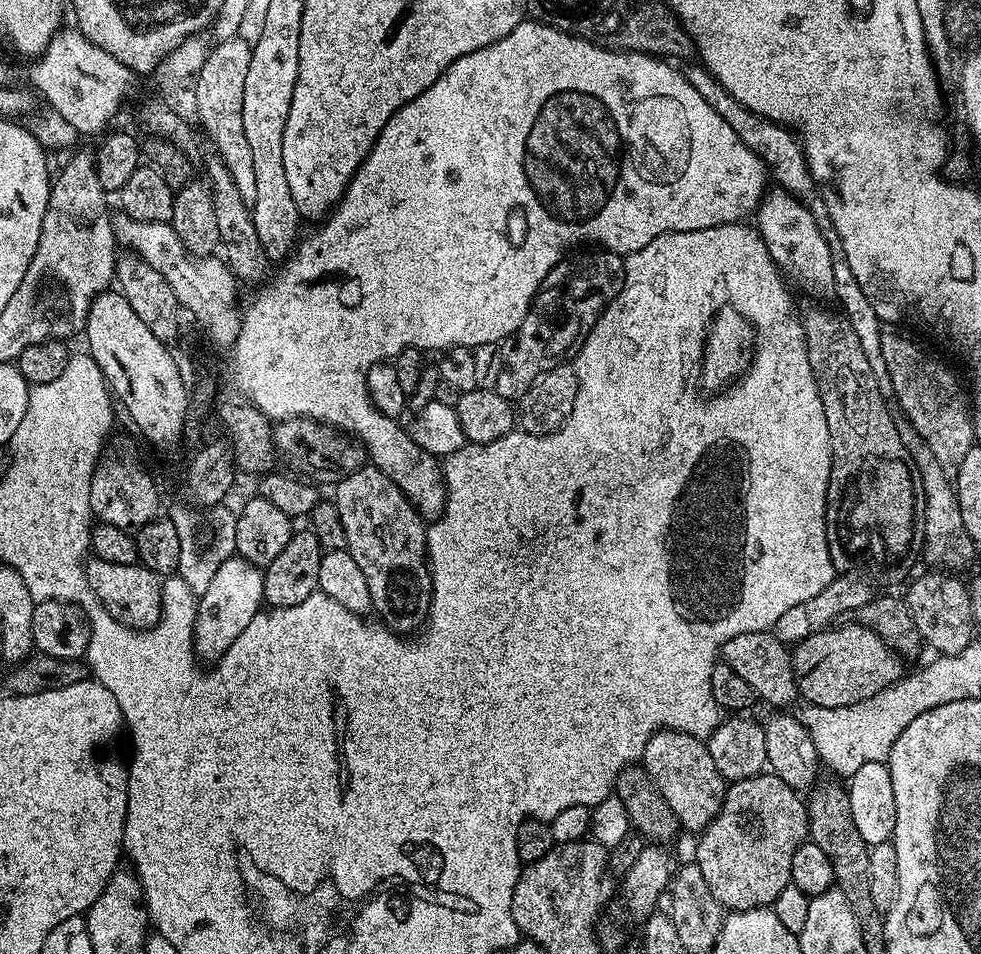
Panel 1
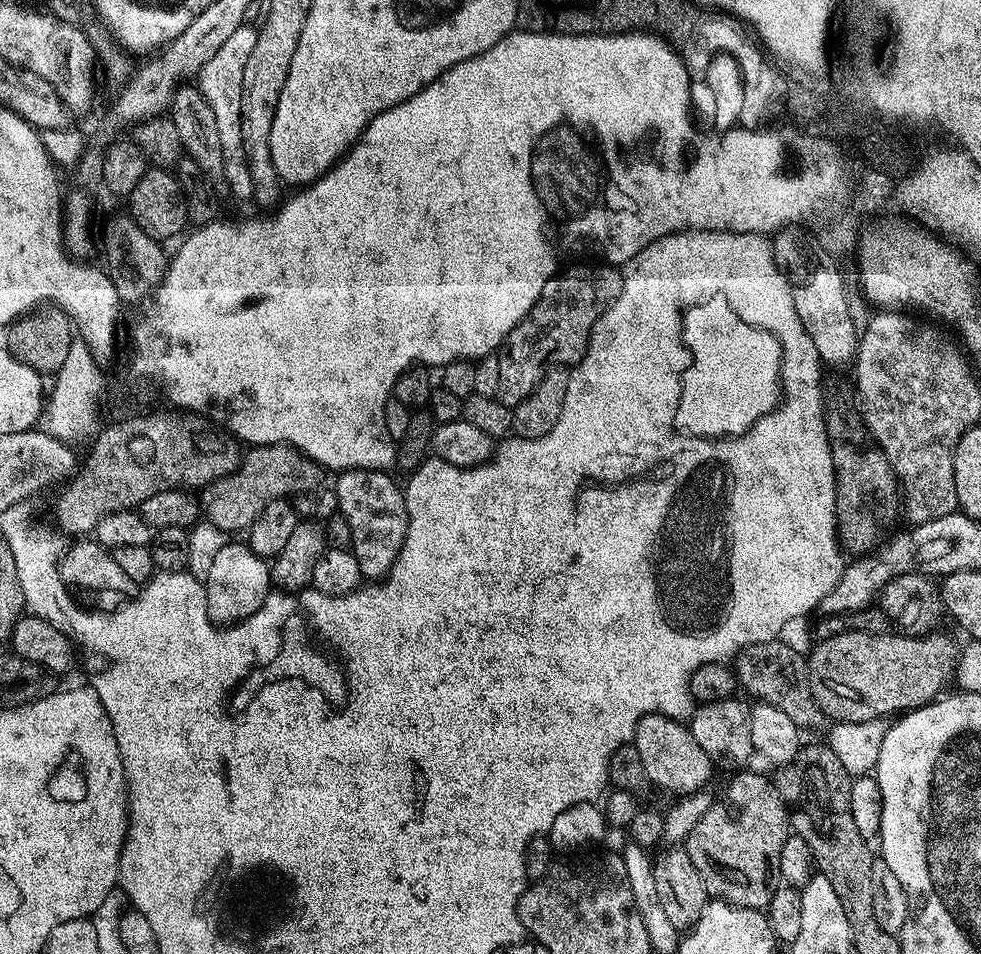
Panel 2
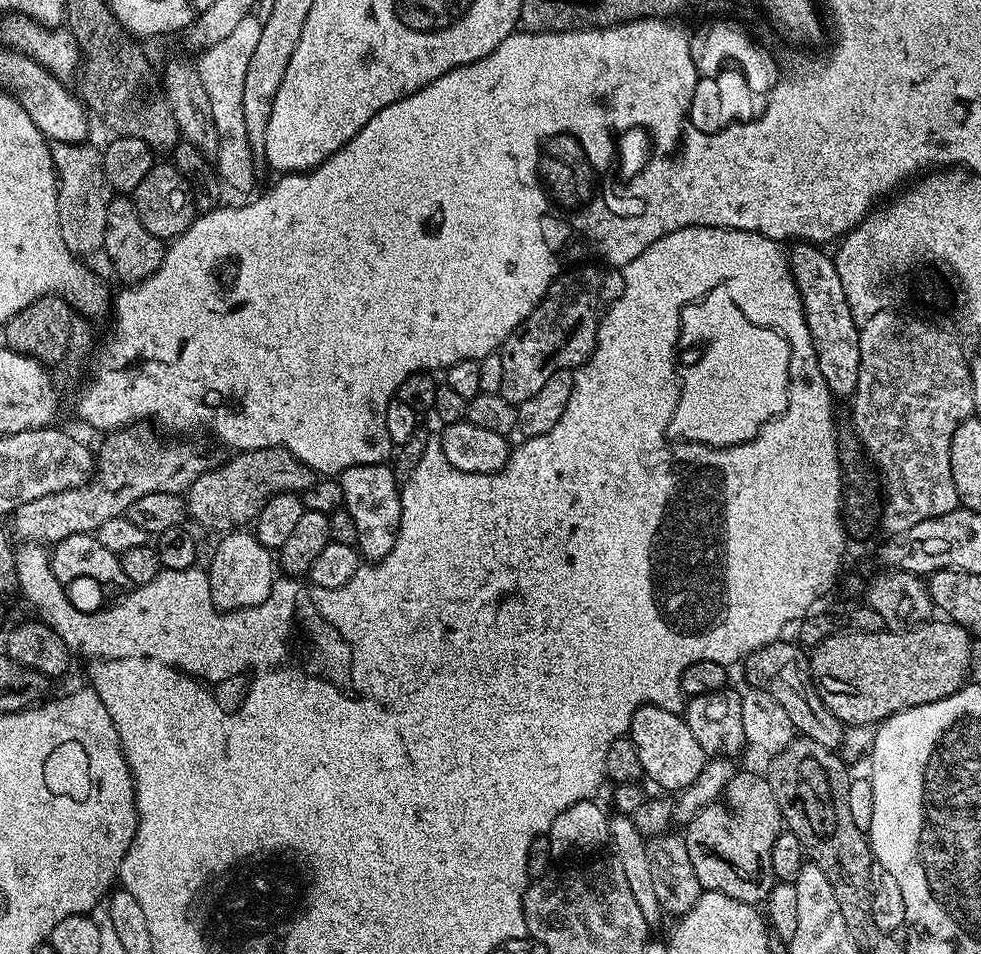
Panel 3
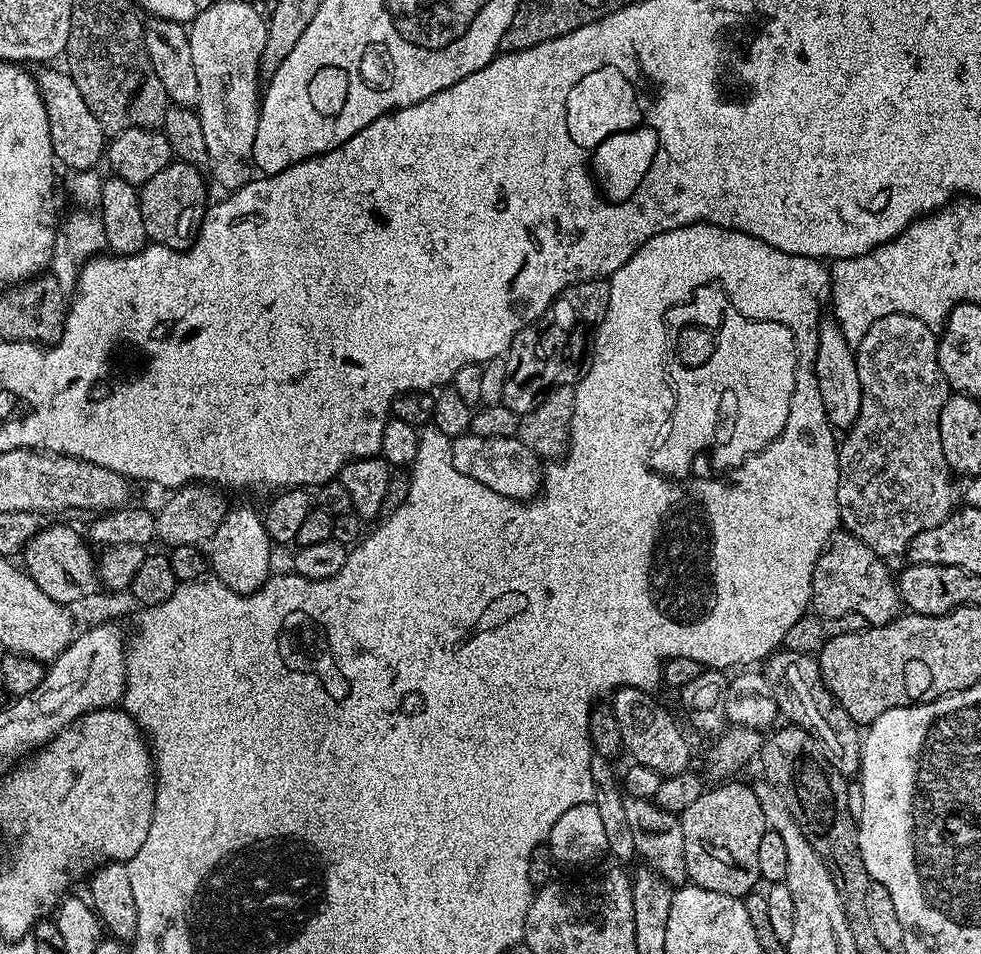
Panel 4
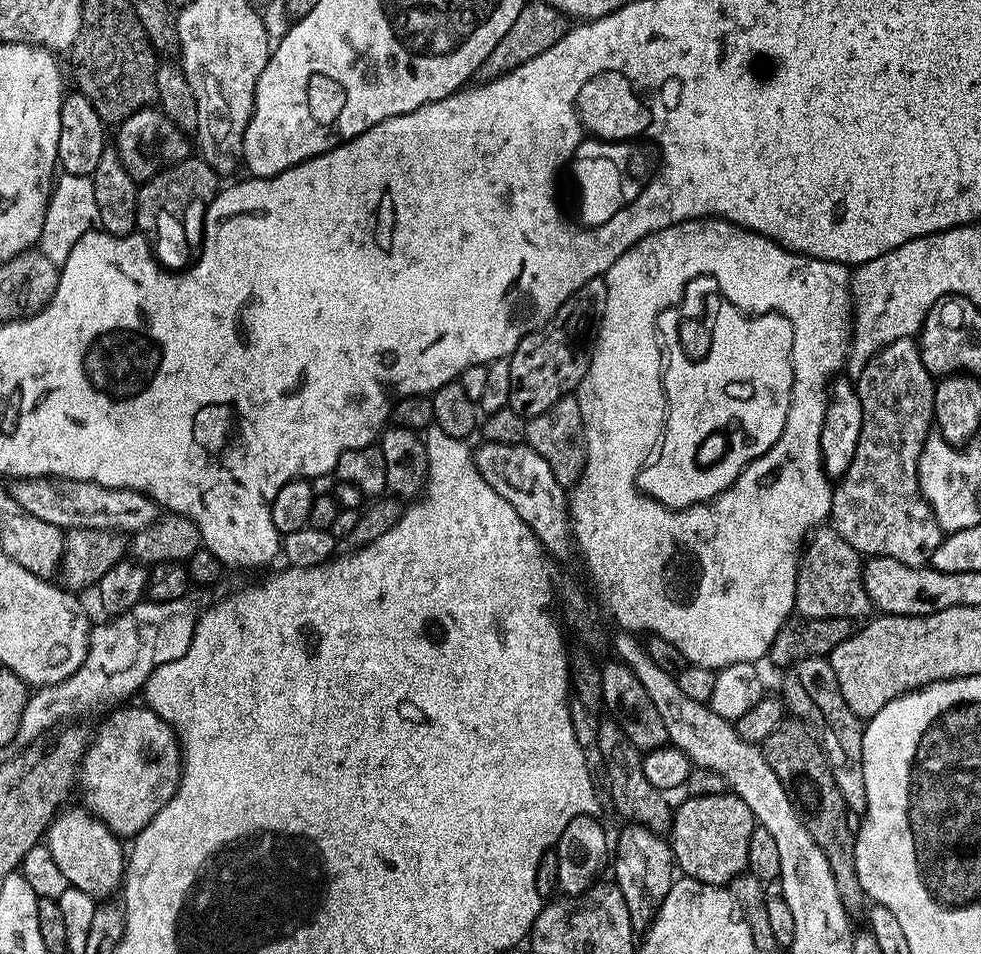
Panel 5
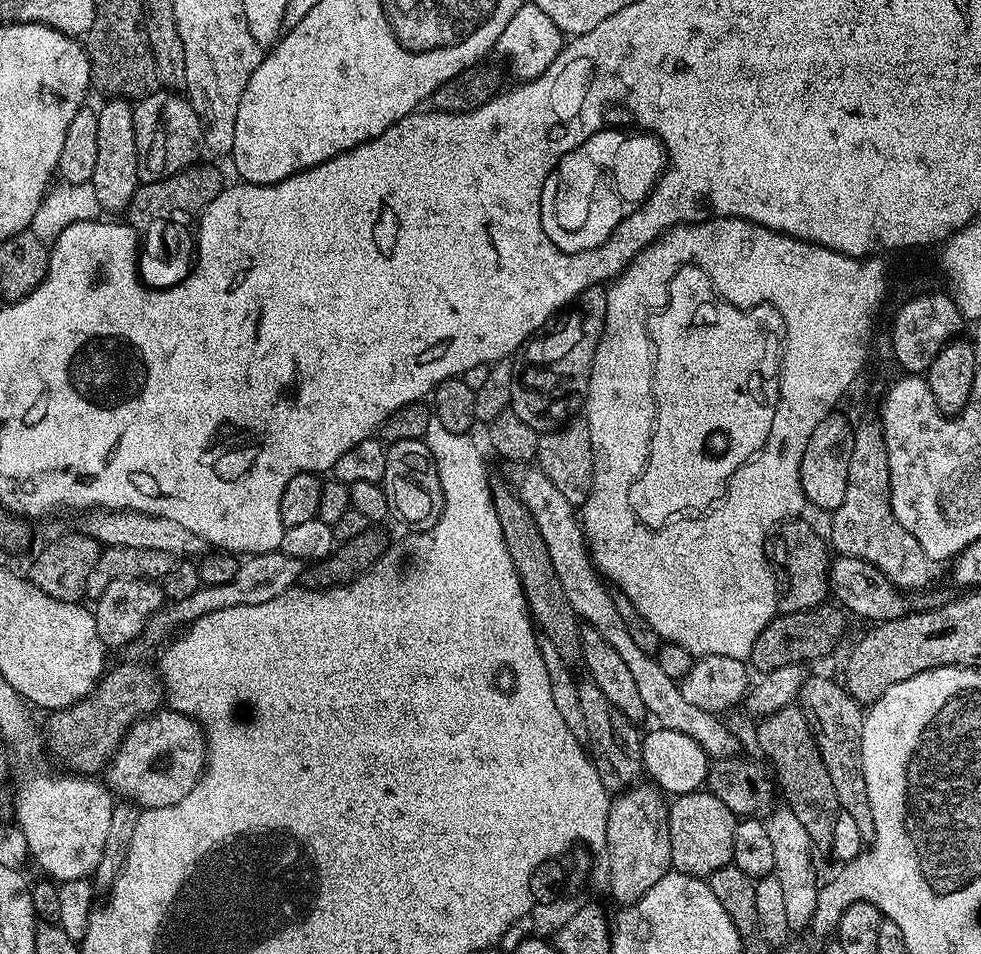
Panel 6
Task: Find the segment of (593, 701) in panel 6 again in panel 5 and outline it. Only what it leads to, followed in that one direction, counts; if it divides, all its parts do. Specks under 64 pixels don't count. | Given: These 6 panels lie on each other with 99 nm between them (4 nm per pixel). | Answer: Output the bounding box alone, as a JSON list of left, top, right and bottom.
[598,718,673,833]

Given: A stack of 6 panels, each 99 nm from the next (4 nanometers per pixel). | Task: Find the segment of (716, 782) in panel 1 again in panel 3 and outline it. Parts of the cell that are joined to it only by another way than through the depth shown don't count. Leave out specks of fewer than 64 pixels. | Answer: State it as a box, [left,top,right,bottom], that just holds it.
[630,704,706,794]

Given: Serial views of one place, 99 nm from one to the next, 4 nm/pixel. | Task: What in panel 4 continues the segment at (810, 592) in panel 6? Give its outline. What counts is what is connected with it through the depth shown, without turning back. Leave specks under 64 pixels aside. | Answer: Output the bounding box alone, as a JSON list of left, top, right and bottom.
[811,530,902,625]

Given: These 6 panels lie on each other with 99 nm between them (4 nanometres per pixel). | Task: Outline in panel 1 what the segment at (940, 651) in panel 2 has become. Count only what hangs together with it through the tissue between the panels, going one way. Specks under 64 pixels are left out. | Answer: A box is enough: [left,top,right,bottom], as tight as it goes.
[791,622,901,708]

